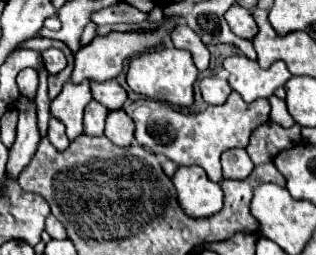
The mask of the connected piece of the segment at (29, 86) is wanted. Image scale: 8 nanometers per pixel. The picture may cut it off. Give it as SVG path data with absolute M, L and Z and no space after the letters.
M26 68L18 74L16 78L18 82L18 88L20 88L20 94L22 96L28 96L28 98L34 98L36 96L36 88L38 88L38 72L34 68Z

